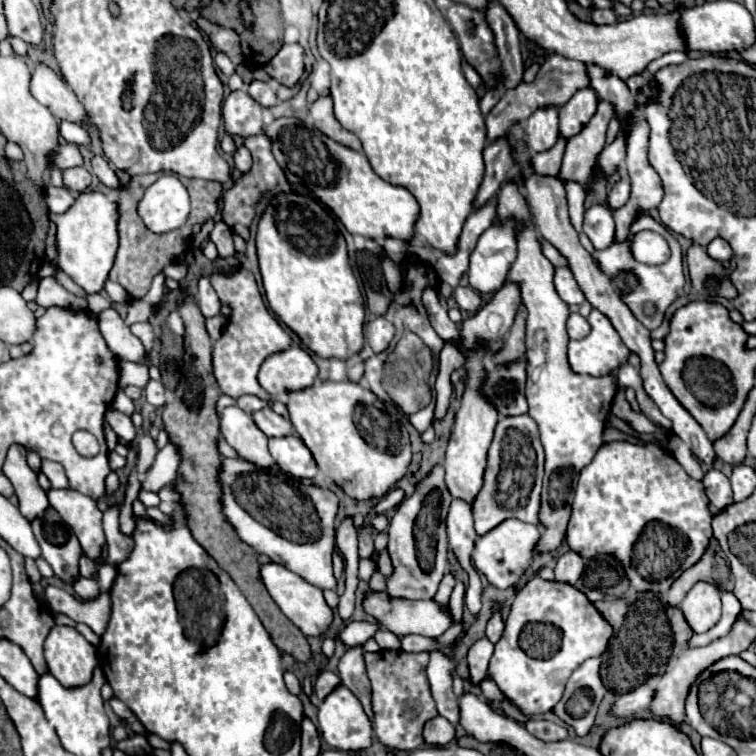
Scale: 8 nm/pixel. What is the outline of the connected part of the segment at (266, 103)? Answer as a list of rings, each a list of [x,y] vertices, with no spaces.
[[[253,79],[253,81],[249,83],[247,91],[249,91],[249,95],[251,95],[257,103],[261,103],[263,107],[273,107],[273,105],[277,105],[277,95],[275,95],[275,91],[269,87],[269,83],[265,83],[265,81]]]

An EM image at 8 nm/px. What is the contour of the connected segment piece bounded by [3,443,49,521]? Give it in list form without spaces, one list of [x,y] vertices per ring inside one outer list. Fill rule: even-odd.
[[[11,445],[5,465],[3,465],[3,475],[13,483],[15,495],[19,497],[19,511],[23,517],[29,521],[37,517],[37,513],[45,513],[49,507],[49,501],[45,497],[45,491],[37,483],[35,471],[27,465],[27,449],[23,445]]]

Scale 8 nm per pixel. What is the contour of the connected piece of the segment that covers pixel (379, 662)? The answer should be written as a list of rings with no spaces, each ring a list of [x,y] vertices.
[[[377,651],[363,653],[367,675],[373,687],[373,711],[375,733],[389,749],[413,751],[425,745],[423,725],[437,715],[435,701],[431,697],[425,667],[429,653],[405,653],[405,651]]]

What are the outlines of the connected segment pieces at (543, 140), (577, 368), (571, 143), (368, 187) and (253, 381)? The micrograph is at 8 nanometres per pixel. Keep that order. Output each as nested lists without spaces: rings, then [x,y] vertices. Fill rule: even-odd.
[[[545,107],[533,113],[525,123],[525,141],[533,151],[547,151],[559,139],[559,123],[557,123],[557,109]]]
[[[591,311],[587,317],[591,325],[591,333],[583,339],[571,339],[567,345],[567,359],[573,373],[603,377],[617,369],[617,365],[625,363],[629,357],[629,349],[613,329],[611,321],[599,313]]]
[[[599,101],[597,113],[591,121],[581,129],[581,133],[567,141],[563,167],[559,173],[561,179],[579,181],[585,187],[591,183],[595,159],[605,145],[605,131],[611,119],[615,119],[615,105],[609,101]]]
[[[275,119],[265,127],[265,133],[273,139],[273,155],[281,163],[287,179],[293,185],[307,185],[335,211],[351,235],[363,235],[377,243],[383,243],[387,237],[403,241],[413,239],[415,223],[419,219],[417,199],[405,187],[383,181],[371,169],[363,153],[343,145],[333,149],[333,143],[327,137],[297,119]]]
[[[241,267],[231,275],[213,273],[211,285],[217,291],[221,303],[231,309],[221,337],[213,341],[213,375],[217,379],[217,385],[223,395],[229,395],[233,399],[241,395],[255,395],[263,401],[269,401],[271,395],[261,389],[257,381],[257,371],[271,353],[287,349],[291,345],[291,337],[281,327],[281,323],[267,311],[255,277],[249,269]]]

